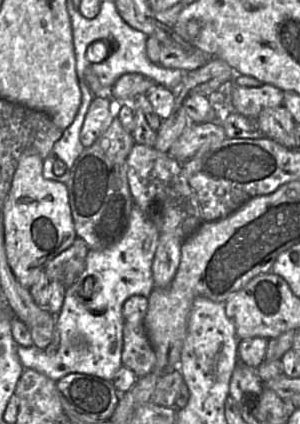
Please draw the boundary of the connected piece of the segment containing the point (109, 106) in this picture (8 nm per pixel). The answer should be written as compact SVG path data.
M94 97L80 132L83 146L90 147L108 128L115 115L115 102L110 97Z

